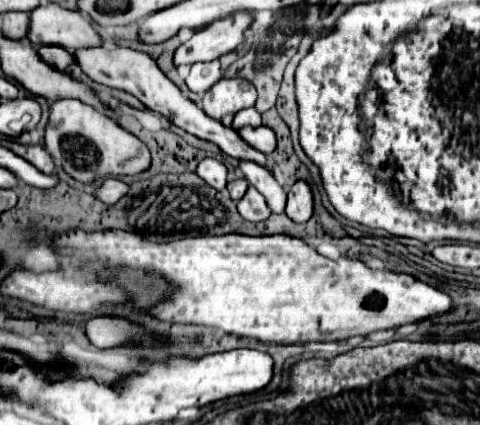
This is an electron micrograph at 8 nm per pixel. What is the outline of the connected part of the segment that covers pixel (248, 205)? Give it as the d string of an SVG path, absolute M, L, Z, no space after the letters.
M248 186L244 198L238 202L238 212L242 214L242 218L250 220L250 222L262 222L266 220L266 216L270 216L270 208L264 202L262 194L258 190L254 190L252 186Z

